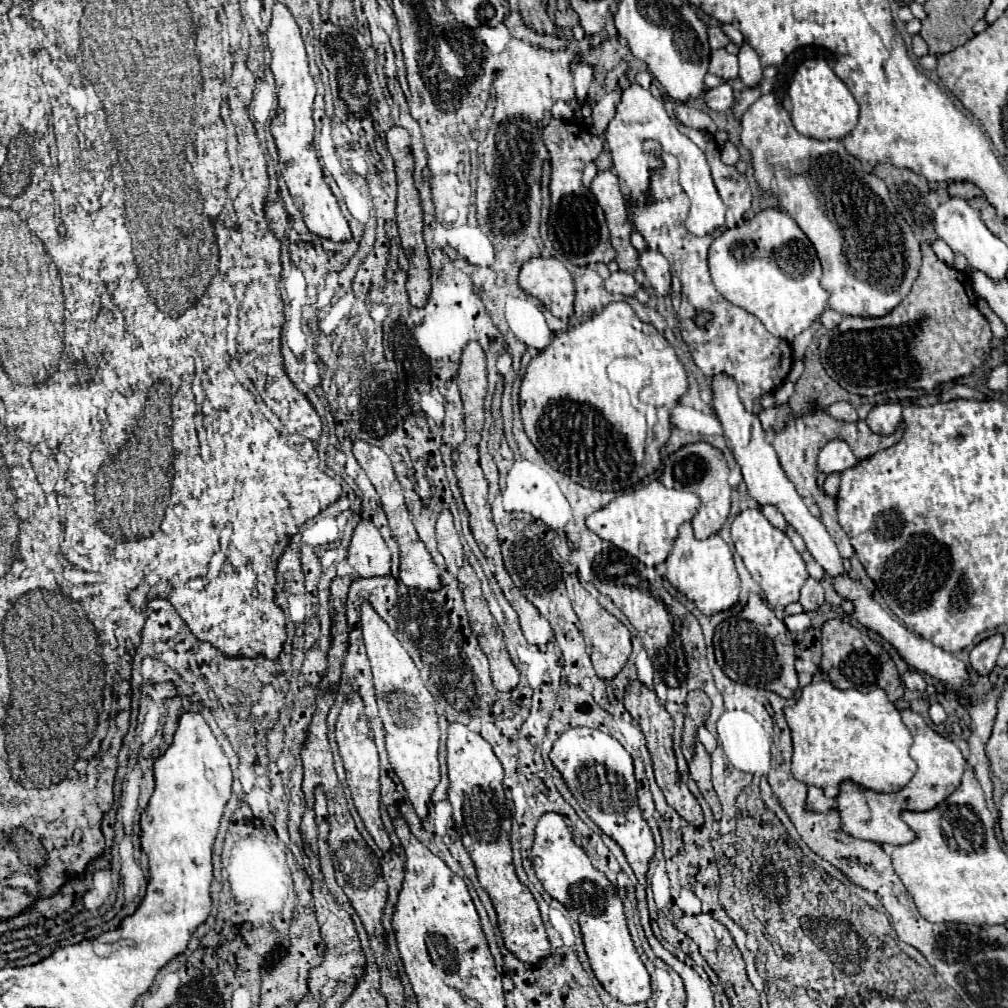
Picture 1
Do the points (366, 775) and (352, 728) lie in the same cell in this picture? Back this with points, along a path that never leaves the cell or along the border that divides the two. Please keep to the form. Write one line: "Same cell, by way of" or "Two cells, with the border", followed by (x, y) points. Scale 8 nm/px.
Same cell, by way of (357, 752)

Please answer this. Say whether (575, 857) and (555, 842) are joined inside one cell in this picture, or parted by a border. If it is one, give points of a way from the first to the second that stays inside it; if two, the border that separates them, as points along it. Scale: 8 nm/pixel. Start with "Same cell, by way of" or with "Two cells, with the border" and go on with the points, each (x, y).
Same cell, by way of (563, 852)

